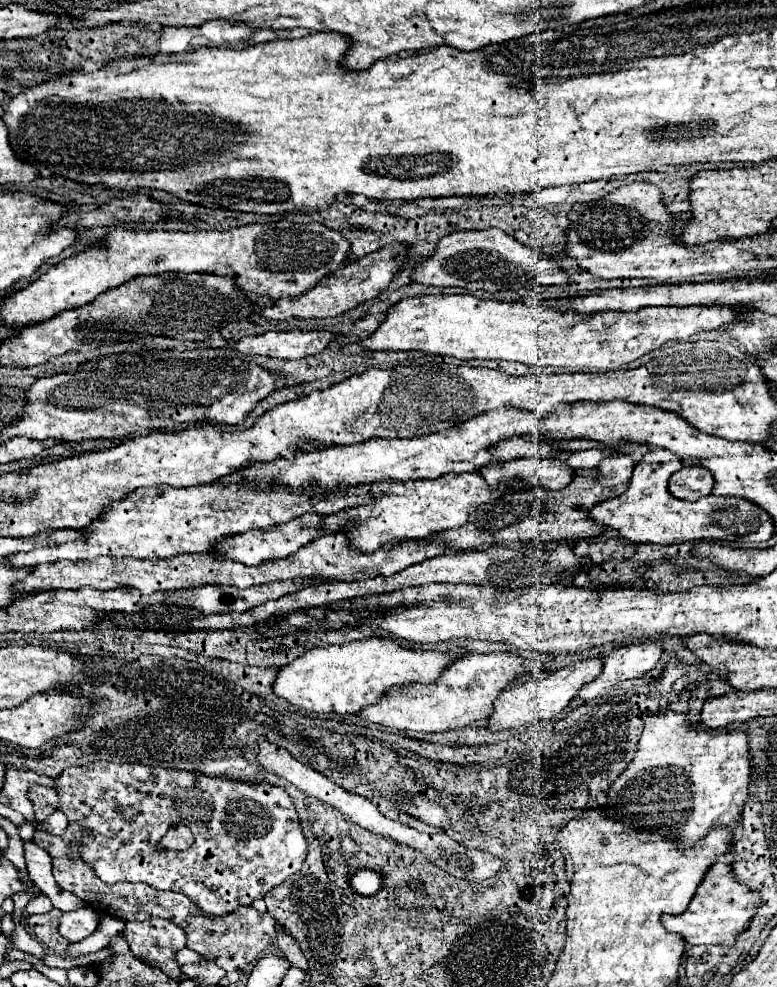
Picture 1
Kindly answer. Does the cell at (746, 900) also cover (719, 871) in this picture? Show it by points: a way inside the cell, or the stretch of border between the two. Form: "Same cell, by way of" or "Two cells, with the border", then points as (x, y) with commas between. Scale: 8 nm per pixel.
Same cell, by way of (721, 880)

